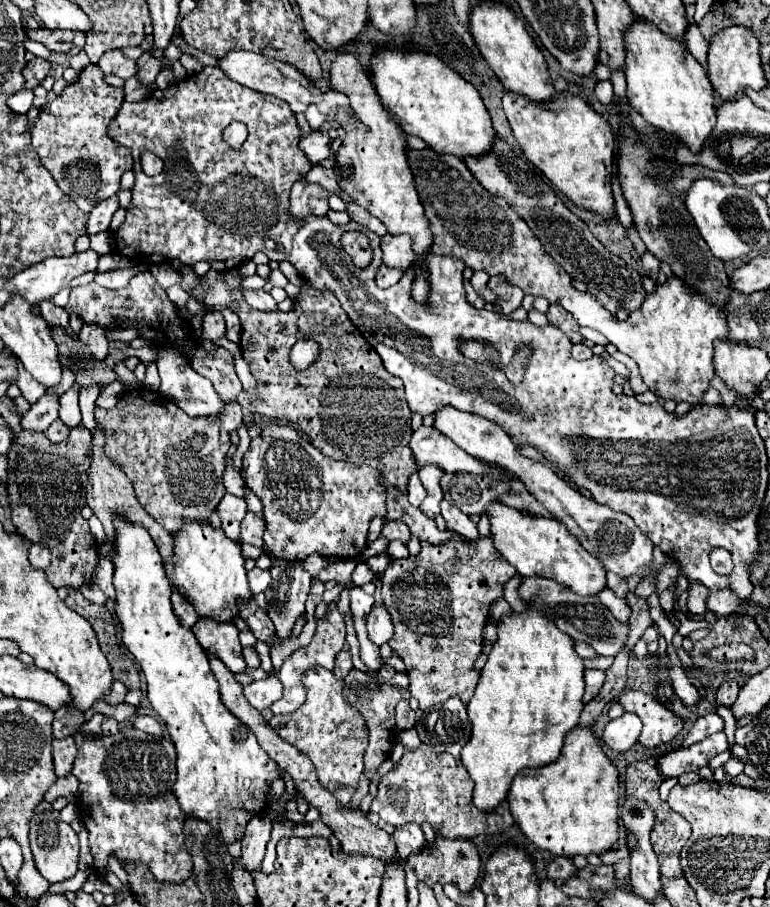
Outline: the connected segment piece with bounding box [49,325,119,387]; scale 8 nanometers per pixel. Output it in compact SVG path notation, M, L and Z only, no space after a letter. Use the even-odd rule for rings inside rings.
M49 325L53 339L57 341L57 351L59 351L59 363L61 369L65 369L65 359L67 367L77 373L75 383L79 387L87 387L97 383L99 387L107 387L113 381L119 381L113 369L105 361L93 359L91 351L85 347L85 343L79 341L79 337L69 335L69 331L61 325Z

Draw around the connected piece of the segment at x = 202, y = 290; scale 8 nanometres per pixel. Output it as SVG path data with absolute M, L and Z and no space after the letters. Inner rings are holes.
M211 269L202 276L202 284L200 281L196 283L190 295L204 305L225 305L237 311L241 319L243 333L239 347L257 383L255 397L245 391L237 397L237 403L245 415L291 423L331 459L353 461L357 465L357 455L363 455L363 463L385 473L385 485L389 489L387 517L403 521L411 529L411 535L419 541L437 545L445 539L461 539L451 531L439 531L433 519L425 517L421 509L409 505L407 481L413 473L417 473L417 461L409 447L413 429L411 409L405 401L403 385L399 377L393 377L381 365L381 359L373 353L373 347L365 341L365 337L361 337L361 333L357 333L355 325L343 313L341 303L331 291L319 291L305 283L289 313L263 313L249 309L241 297L241 291L231 291L223 279L223 273ZM299 339L313 339L321 345L319 359L305 371L297 371L289 363L291 345Z

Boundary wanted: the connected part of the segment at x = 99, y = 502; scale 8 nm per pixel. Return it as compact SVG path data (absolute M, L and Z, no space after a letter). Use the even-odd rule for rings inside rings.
M97 425L97 429L93 431L93 461L89 467L89 491L87 491L87 505L93 509L93 513L101 519L107 539L113 543L113 515L123 515L125 519L133 521L133 523L143 523L149 529L149 535L153 537L155 545L159 547L159 553L163 555L163 559L173 555L173 535L167 533L161 525L157 525L157 521L153 521L153 517L149 513L145 513L145 509L141 509L141 505L137 503L133 485L129 483L129 477L123 473L123 469L119 465L115 465L107 455L105 455L105 433L103 429Z

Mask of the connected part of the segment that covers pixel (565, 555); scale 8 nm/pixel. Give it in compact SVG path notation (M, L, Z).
M499 501L489 503L485 515L491 523L493 547L517 569L521 577L545 575L573 589L577 595L597 595L605 589L605 569L601 569L601 563L595 557L589 557L589 553L581 549L581 543L559 521L521 513L519 509L501 505Z

